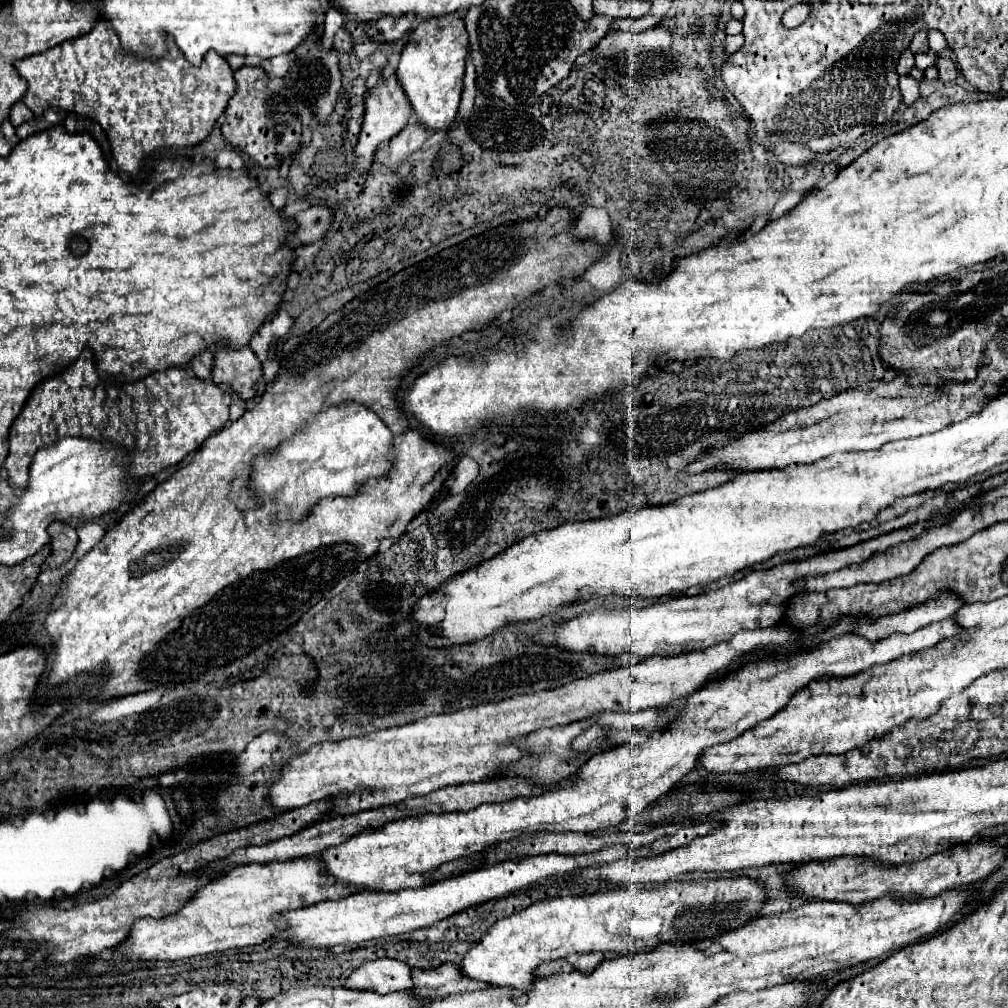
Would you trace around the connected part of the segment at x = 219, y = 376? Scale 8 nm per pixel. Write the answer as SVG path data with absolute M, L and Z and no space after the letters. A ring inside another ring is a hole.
M226 341L216 345L212 381L226 383L238 393L240 399L256 395L258 379L262 377L262 365L250 347L234 349Z

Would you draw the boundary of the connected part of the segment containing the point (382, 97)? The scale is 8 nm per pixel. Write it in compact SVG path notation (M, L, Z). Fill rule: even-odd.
M380 77L376 87L372 87L372 95L366 97L366 113L364 113L364 123L362 123L362 133L358 139L358 145L354 149L356 153L356 167L360 173L368 173L368 169L374 163L374 157L380 149L382 143L390 141L396 137L410 121L412 107L408 107L408 99L404 99L404 91L400 91L400 85L396 83L396 77Z

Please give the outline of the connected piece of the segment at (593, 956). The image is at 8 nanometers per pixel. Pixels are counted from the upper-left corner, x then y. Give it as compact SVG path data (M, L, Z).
M584 953L584 955L568 955L566 961L580 973L592 973L602 961L604 955L602 953Z

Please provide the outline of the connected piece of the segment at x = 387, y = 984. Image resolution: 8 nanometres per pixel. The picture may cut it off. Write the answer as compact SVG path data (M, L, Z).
M396 959L366 961L358 969L352 971L344 987L358 989L358 991L374 991L380 995L394 993L394 991L406 991L412 987L410 967Z

